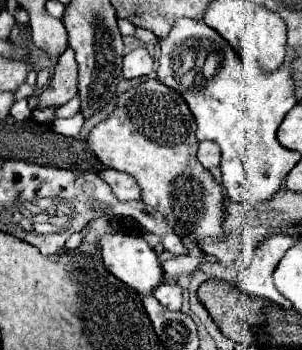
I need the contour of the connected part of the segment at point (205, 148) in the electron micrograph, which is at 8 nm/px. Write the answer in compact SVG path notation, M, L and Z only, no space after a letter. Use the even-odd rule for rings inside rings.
M201 141L199 143L199 161L207 167L207 169L213 169L213 167L219 167L219 161L221 161L221 151L217 145L213 145L211 141Z

